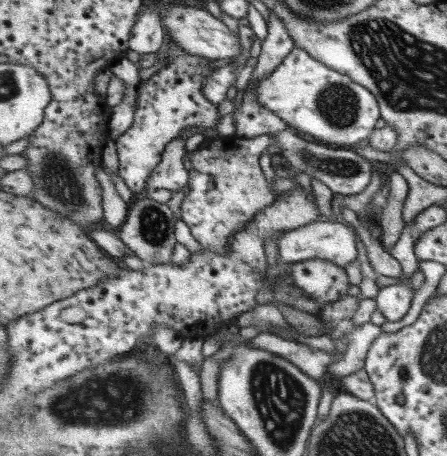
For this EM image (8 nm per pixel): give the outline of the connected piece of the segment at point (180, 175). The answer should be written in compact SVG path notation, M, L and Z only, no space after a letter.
M174 139L166 147L162 161L158 163L154 173L150 175L146 191L153 192L163 188L173 191L184 191L190 180L190 170L183 165L185 153L187 153L185 139Z

